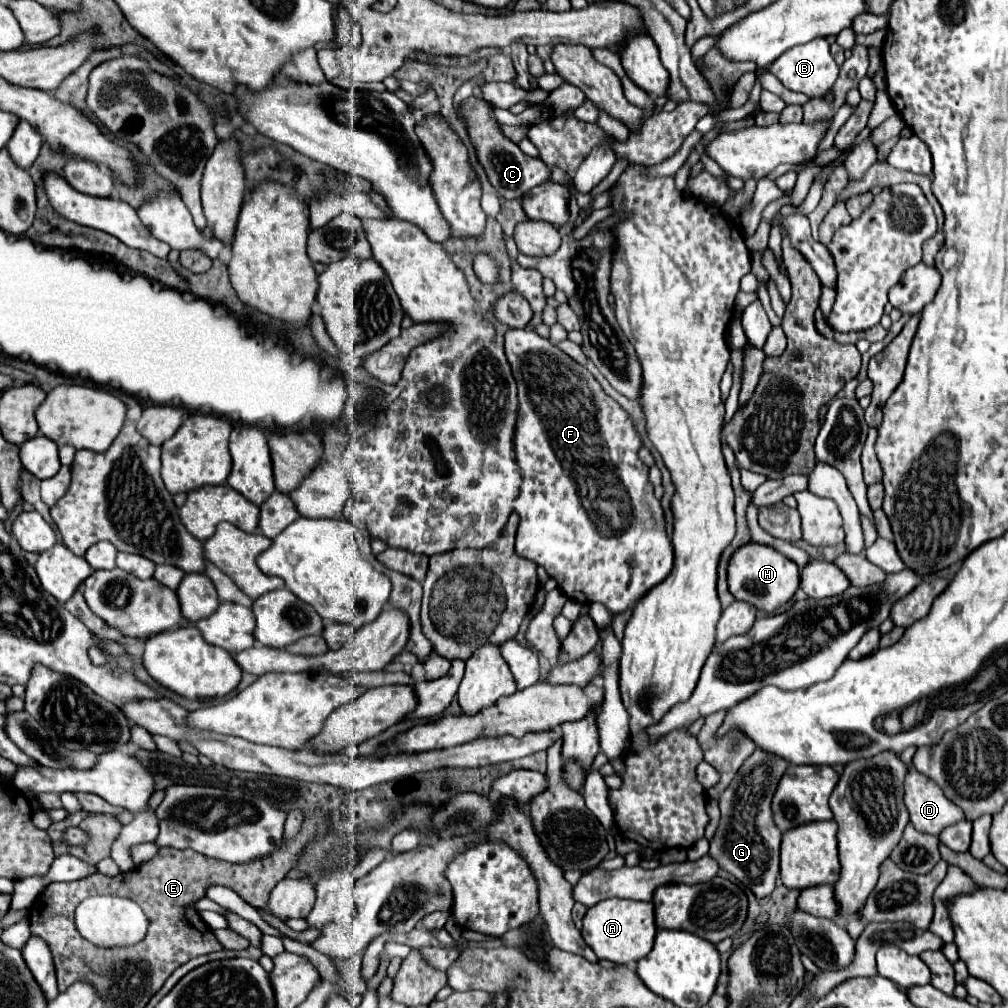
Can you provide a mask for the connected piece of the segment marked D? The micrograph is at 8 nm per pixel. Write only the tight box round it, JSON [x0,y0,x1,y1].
[903,766,965,836]

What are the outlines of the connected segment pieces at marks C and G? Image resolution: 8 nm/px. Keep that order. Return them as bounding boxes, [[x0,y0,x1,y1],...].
[[465,98,551,198],[711,748,789,898]]

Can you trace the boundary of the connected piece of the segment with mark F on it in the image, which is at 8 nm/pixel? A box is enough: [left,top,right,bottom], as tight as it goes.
[505,330,673,614]

